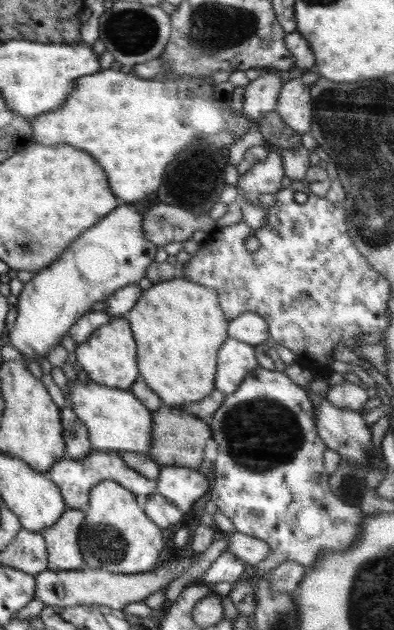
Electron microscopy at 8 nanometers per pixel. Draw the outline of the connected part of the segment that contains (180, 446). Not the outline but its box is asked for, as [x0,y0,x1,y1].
[148,406,211,469]

